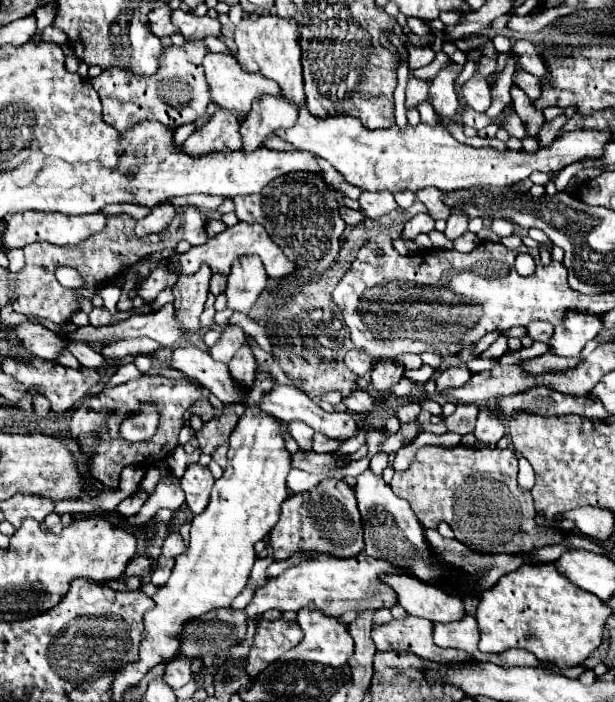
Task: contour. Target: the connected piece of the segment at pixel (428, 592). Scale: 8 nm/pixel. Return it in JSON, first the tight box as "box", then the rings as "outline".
{"box":[380,573,464,623],"outline":[[[382,573],[380,581],[384,581],[396,591],[398,603],[410,615],[416,615],[428,621],[450,623],[462,617],[464,613],[462,599],[450,597],[438,587],[422,583],[420,579],[408,573]]]}

